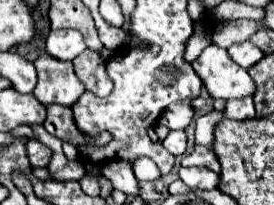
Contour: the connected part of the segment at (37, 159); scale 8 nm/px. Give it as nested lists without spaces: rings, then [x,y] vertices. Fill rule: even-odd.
[[[29,140],[27,142],[27,156],[29,156],[33,168],[47,168],[53,152],[45,144],[41,144],[39,140]]]

